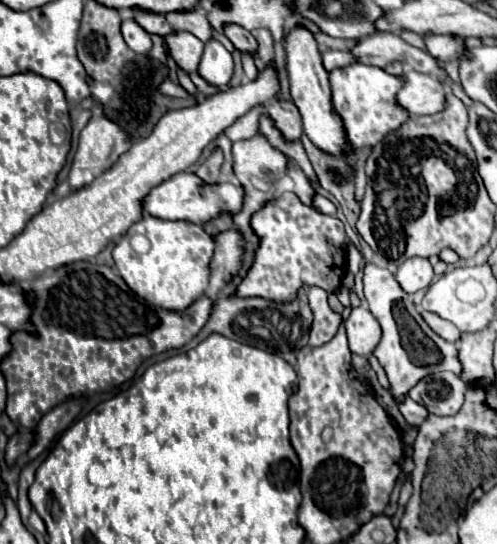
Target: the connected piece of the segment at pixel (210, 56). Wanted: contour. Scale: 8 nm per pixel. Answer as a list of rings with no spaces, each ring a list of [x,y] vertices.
[[[217,39],[205,43],[205,53],[199,63],[199,73],[215,87],[225,87],[229,83],[233,75],[233,57]]]

